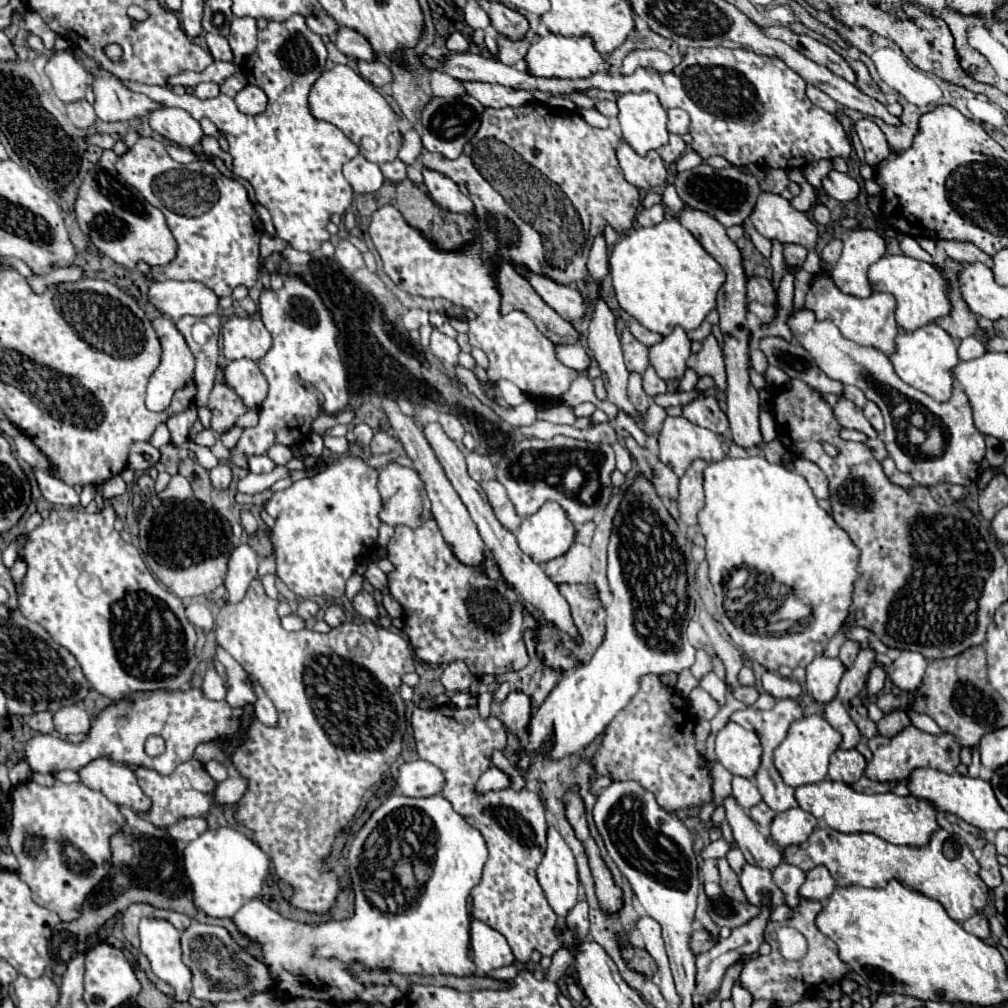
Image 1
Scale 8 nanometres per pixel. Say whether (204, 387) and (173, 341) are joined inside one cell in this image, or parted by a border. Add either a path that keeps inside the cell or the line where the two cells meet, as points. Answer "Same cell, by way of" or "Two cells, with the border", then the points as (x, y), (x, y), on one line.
Two cells, with the border (175, 322), (176, 329), (180, 331), (195, 357), (195, 375), (193, 380)

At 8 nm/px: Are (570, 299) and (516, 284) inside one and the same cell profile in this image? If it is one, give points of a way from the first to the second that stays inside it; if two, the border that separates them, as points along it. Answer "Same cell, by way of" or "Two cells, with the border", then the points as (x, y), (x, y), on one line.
Two cells, with the border (513, 264), (516, 273), (522, 275), (532, 286), (532, 289), (558, 315), (572, 322)

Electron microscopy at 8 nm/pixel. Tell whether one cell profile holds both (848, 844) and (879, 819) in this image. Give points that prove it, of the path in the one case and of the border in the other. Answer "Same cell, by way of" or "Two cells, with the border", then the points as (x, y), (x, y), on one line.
Two cells, with the border (822, 825), (840, 831), (840, 833), (874, 833), (874, 835), (878, 835), (878, 837), (894, 845), (925, 847), (929, 842)

